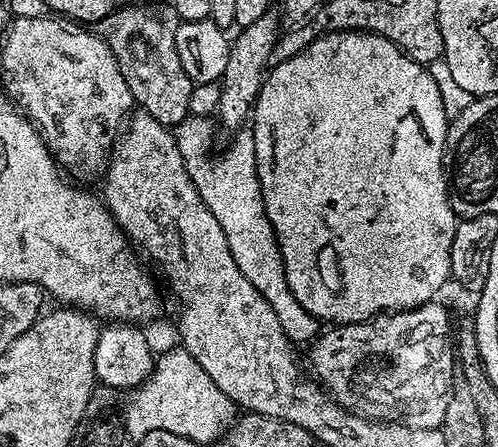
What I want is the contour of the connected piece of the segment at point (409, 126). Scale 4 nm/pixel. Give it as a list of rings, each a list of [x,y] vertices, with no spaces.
[[[354,30],[352,32],[326,32],[325,35],[318,36],[317,39],[313,40],[311,46],[307,46],[302,52],[295,54],[295,58],[287,58],[287,62],[268,69],[265,81],[261,84],[257,101],[253,104],[251,113],[251,131],[253,133],[253,141],[255,142],[255,158],[257,159],[259,186],[263,194],[265,216],[269,219],[271,226],[275,230],[277,245],[283,258],[283,266],[287,274],[287,286],[291,290],[291,294],[295,294],[295,302],[299,302],[299,306],[303,306],[303,310],[310,312],[317,321],[325,323],[326,320],[326,325],[329,326],[358,324],[364,320],[372,320],[373,317],[387,312],[402,312],[405,308],[417,308],[421,304],[430,303],[430,301],[436,297],[433,295],[435,295],[445,283],[450,283],[451,242],[455,238],[455,230],[457,229],[457,221],[459,219],[459,217],[453,213],[453,207],[449,201],[449,185],[445,171],[445,139],[449,133],[450,123],[450,116],[443,110],[443,98],[439,98],[439,86],[435,86],[435,78],[431,78],[428,67],[415,63],[406,52],[399,50],[399,46],[395,46],[395,42],[391,42],[387,38],[383,38],[374,32],[363,32],[360,30]]]

